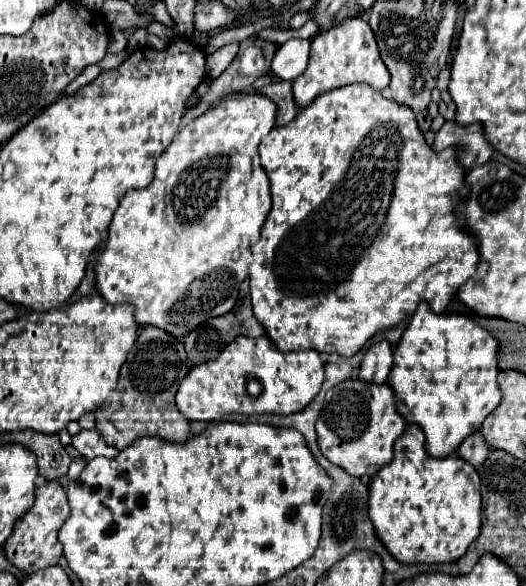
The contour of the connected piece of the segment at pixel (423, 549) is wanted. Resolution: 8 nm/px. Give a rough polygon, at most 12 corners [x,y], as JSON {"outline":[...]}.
{"outline":[[409,425],[369,483],[399,563],[451,563],[481,531],[481,479]]}

